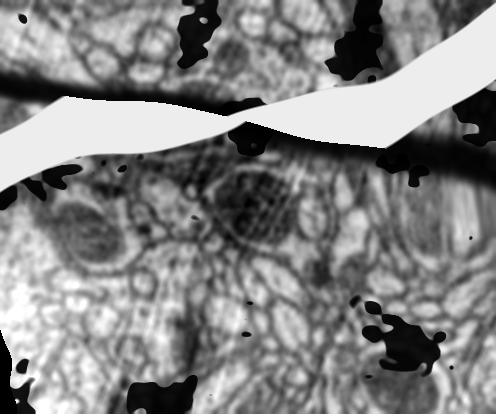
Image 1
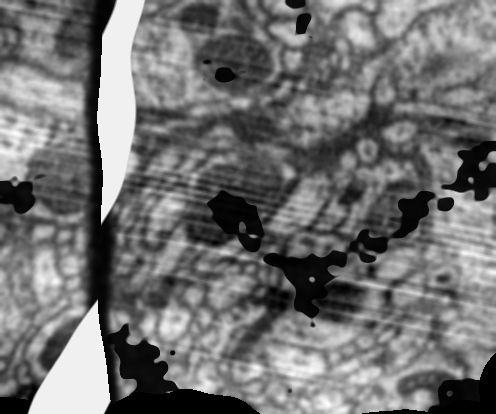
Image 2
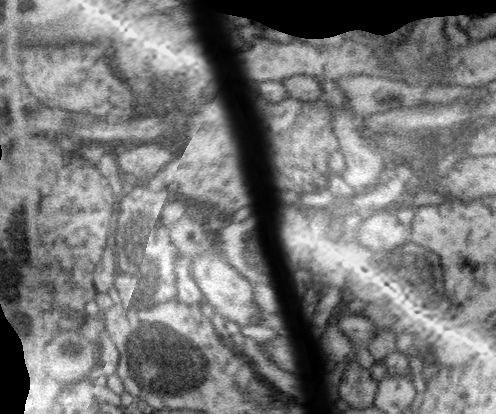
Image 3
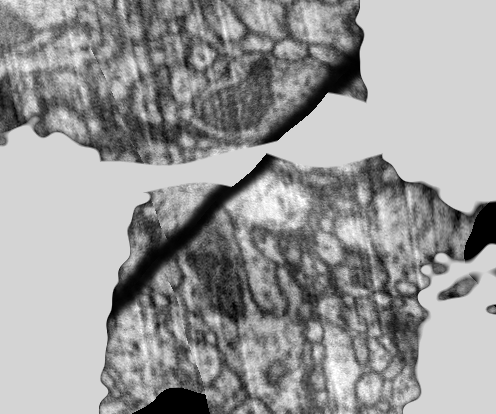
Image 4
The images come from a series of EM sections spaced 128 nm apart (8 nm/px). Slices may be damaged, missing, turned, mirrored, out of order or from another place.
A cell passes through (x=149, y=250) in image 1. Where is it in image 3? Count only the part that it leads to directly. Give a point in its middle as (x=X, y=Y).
(x=167, y=355)

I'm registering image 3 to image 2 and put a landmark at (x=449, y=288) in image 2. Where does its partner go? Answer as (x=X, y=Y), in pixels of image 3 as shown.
(x=90, y=312)

